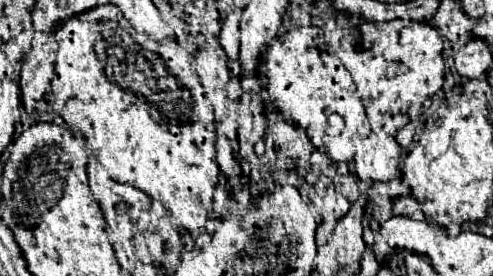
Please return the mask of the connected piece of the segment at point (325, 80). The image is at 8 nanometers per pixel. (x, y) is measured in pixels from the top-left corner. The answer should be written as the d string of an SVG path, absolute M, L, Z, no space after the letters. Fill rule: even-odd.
M306 25L284 31L278 39L268 47L264 73L266 73L266 89L274 111L282 113L286 119L298 123L306 133L308 141L314 147L320 147L328 153L330 159L352 163L352 141L356 137L364 137L368 133L368 123L364 115L364 107L356 95L356 87L348 71L342 67L338 57L328 45L312 45L312 43L328 43L322 35L322 27ZM330 113L340 113L346 123L346 129L336 139L324 139L322 127Z

